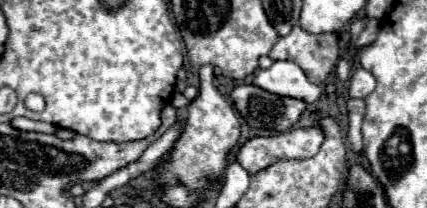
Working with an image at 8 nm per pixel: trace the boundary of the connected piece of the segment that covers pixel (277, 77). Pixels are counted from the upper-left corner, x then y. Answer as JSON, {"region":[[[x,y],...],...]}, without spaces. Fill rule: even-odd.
{"region":[[[279,60],[273,62],[271,68],[259,70],[259,74],[253,78],[253,84],[277,96],[305,100],[307,104],[323,96],[323,90],[317,84],[309,82],[305,72],[291,60]]]}

